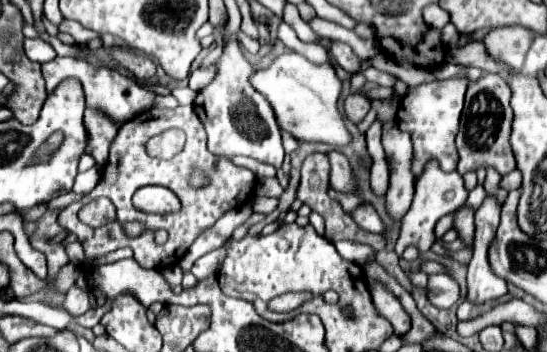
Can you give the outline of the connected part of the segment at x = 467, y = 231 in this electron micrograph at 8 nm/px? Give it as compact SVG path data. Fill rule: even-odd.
M461 209L455 217L455 229L459 231L459 237L473 245L473 231L475 231L475 225L473 225L473 213L471 209Z

